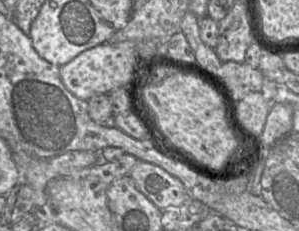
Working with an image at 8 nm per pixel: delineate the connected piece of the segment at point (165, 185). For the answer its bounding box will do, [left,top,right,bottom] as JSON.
[129,160,189,210]

